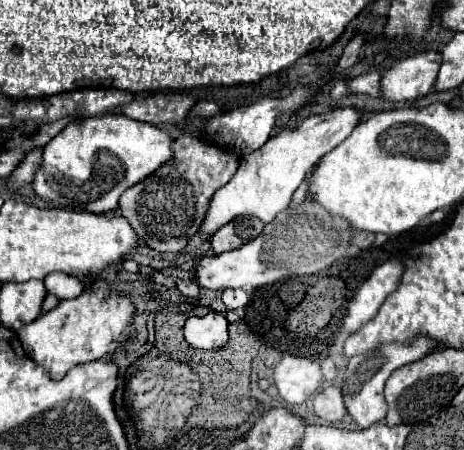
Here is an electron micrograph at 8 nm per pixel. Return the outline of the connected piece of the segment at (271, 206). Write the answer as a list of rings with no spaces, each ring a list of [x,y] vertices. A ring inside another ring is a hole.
[[[342,107],[328,113],[310,115],[298,127],[288,127],[272,135],[260,149],[242,157],[236,175],[212,195],[198,233],[204,239],[210,239],[220,227],[240,215],[252,215],[264,223],[274,221],[278,213],[288,209],[294,191],[302,185],[312,165],[336,145],[340,145],[340,141],[352,133],[352,127],[356,127],[358,119],[360,113],[356,109]]]

